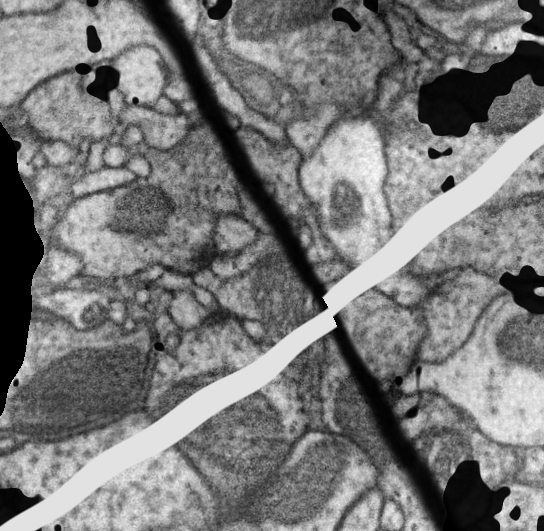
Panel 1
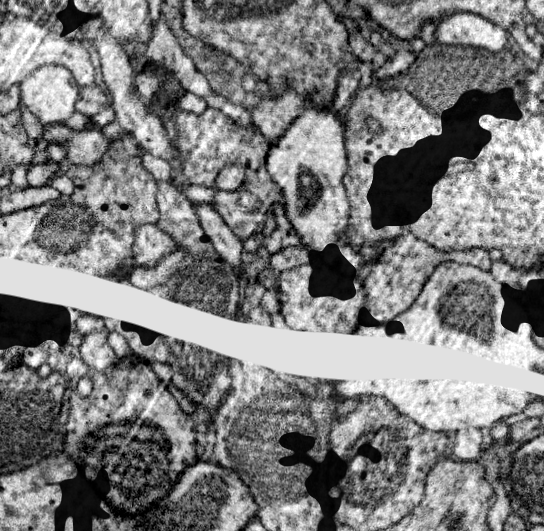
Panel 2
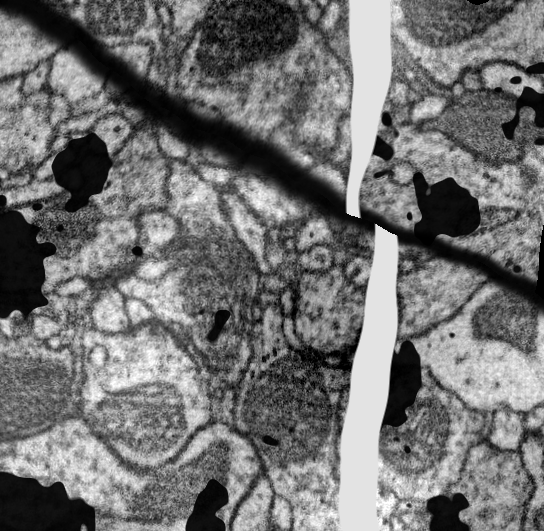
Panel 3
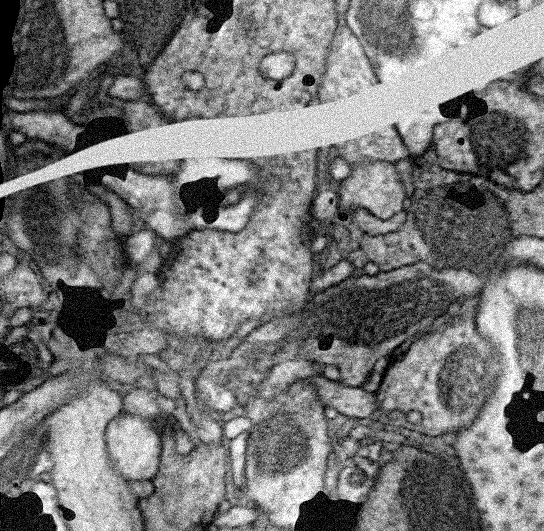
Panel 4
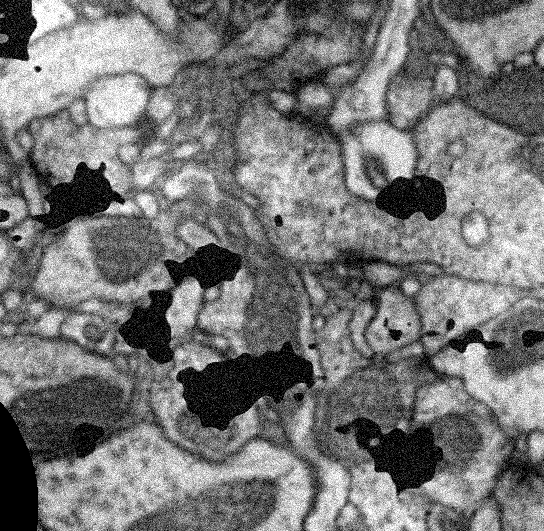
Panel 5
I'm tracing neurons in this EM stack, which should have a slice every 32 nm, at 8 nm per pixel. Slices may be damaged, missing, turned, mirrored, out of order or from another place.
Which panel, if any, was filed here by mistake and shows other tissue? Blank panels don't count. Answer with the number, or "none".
none

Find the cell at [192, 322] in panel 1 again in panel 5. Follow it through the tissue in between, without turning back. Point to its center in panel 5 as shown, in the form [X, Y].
[179, 318]

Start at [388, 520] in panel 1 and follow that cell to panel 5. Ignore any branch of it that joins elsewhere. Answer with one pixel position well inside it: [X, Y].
[348, 513]

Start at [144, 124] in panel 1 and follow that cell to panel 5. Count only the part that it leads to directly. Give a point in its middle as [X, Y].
[268, 321]

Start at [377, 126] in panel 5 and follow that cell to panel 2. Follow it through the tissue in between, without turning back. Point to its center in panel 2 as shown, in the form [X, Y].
[308, 163]

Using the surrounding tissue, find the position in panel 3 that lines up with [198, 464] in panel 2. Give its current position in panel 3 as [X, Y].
[214, 426]

